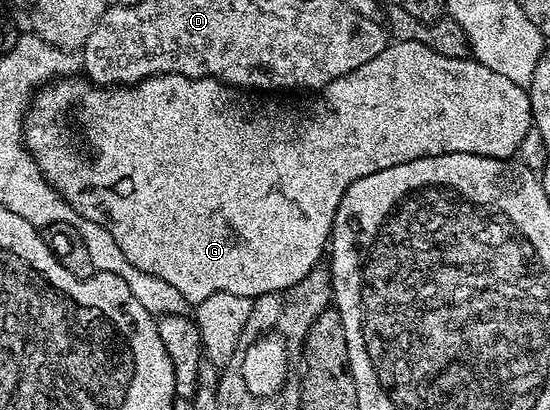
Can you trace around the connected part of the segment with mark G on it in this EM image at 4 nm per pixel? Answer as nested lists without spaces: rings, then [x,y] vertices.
[[[394,40],[386,44],[383,52],[375,55],[375,59],[363,63],[363,67],[316,90],[310,96],[313,97],[310,101],[301,101],[293,106],[284,105],[281,101],[265,101],[256,109],[245,98],[248,96],[213,77],[160,73],[154,77],[144,77],[136,85],[110,87],[94,85],[84,75],[69,76],[58,76],[34,92],[23,122],[25,150],[33,156],[47,183],[51,183],[55,192],[67,199],[67,203],[71,203],[71,207],[75,207],[83,219],[91,219],[91,223],[99,223],[111,231],[111,239],[119,243],[119,251],[123,251],[123,255],[127,255],[127,259],[131,259],[139,271],[147,271],[147,275],[155,275],[171,283],[171,287],[183,295],[186,303],[200,303],[216,293],[254,298],[299,283],[311,270],[322,264],[321,256],[324,253],[326,256],[331,241],[335,211],[339,211],[339,203],[347,187],[363,179],[363,175],[375,175],[375,171],[383,171],[399,163],[411,163],[421,157],[444,153],[470,153],[509,159],[523,143],[523,135],[527,135],[527,131],[533,128],[529,94],[519,83],[511,83],[511,79],[491,71],[491,67],[483,67],[483,63],[469,57],[439,55],[439,51],[431,51],[431,47],[414,41]]]

